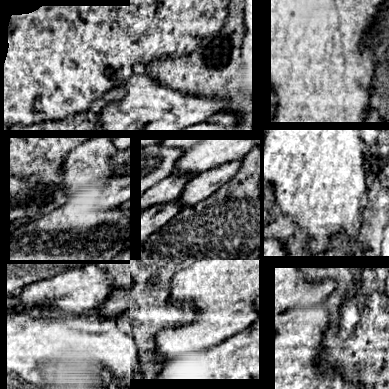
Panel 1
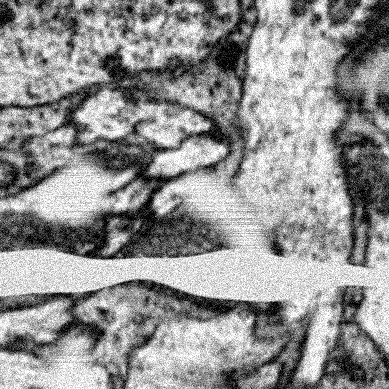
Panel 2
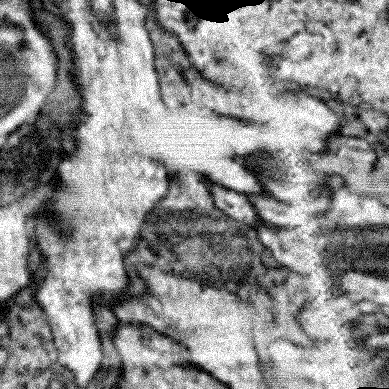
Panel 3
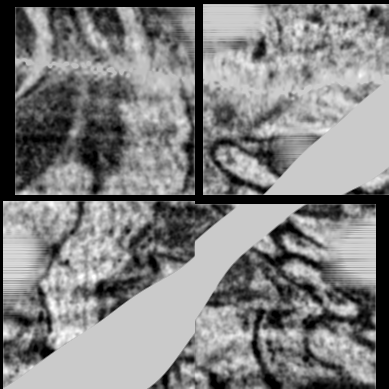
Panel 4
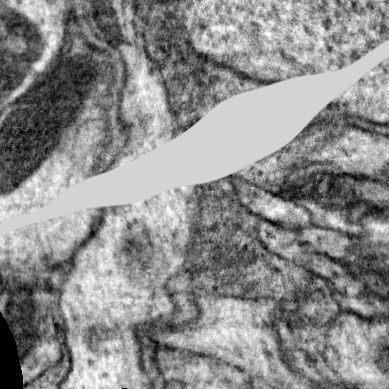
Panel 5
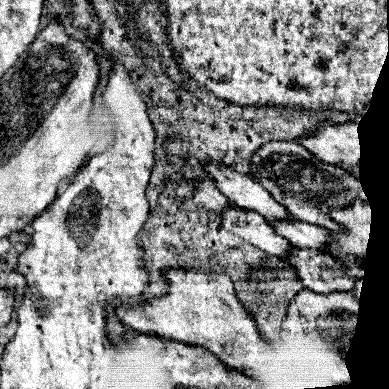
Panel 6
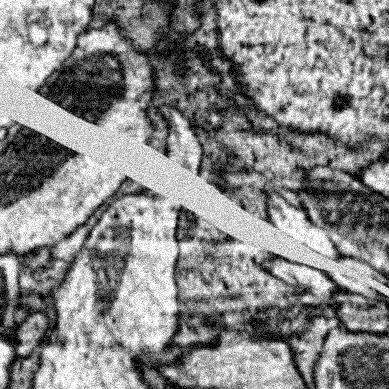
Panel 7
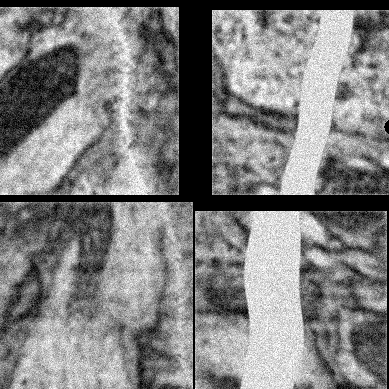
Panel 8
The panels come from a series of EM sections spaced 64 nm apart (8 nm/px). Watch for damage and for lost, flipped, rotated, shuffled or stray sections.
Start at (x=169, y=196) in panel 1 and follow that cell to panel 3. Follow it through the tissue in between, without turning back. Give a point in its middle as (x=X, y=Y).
(x=283, y=217)

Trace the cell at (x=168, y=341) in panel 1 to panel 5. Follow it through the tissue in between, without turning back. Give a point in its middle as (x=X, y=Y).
(x=241, y=331)

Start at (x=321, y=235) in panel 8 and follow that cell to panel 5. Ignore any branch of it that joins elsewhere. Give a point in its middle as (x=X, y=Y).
(x=279, y=210)

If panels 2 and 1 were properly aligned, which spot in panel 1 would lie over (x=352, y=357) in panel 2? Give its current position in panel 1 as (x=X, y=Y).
(x=381, y=328)

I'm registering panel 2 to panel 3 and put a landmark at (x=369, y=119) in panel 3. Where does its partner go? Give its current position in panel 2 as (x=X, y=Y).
(x=16, y=114)

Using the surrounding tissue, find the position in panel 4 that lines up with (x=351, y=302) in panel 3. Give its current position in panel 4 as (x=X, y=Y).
(x=360, y=334)

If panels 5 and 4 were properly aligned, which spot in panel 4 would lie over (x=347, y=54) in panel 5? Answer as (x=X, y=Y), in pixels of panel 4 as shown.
(x=337, y=46)

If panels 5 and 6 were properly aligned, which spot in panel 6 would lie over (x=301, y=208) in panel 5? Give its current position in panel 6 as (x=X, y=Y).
(x=258, y=187)

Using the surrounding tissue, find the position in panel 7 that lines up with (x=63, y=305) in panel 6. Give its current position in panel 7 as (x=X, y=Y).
(x=82, y=343)

